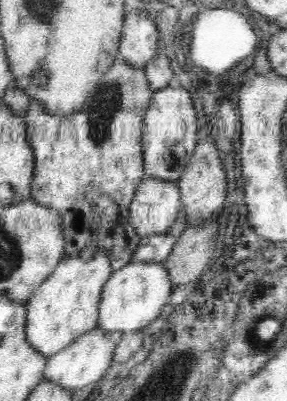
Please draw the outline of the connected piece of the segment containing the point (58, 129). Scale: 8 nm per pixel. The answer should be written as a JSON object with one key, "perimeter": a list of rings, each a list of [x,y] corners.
{"perimeter":[[[117,57],[82,110],[67,115],[48,114],[32,99],[22,116],[35,157],[31,199],[59,214],[65,256],[76,256],[89,248],[105,252],[113,270],[131,262],[141,236],[129,221],[129,206],[145,177],[143,118],[152,98],[144,67],[130,66]]]}

